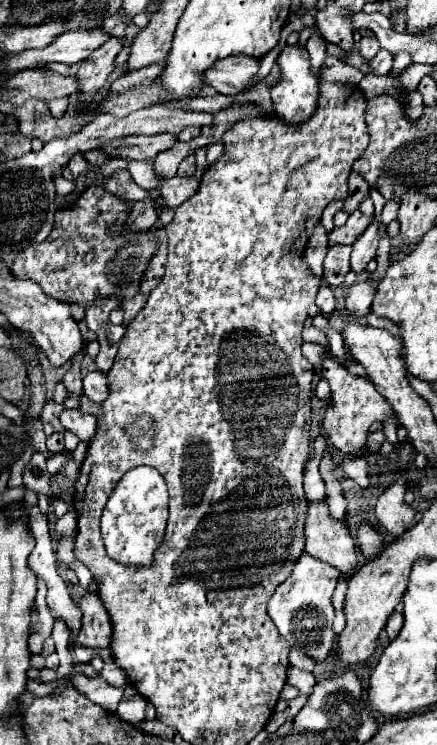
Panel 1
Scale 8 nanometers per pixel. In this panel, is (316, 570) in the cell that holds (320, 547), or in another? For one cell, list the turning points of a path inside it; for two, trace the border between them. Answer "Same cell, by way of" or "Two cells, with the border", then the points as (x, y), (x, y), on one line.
Two cells, with the border (305, 552), (317, 558), (318, 561), (323, 561), (339, 569), (341, 574)

